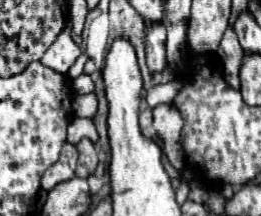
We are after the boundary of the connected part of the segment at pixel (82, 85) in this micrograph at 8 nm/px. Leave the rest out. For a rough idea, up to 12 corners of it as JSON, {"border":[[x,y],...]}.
{"border":[[81,73],[73,87],[79,95],[95,89],[91,75]]}

